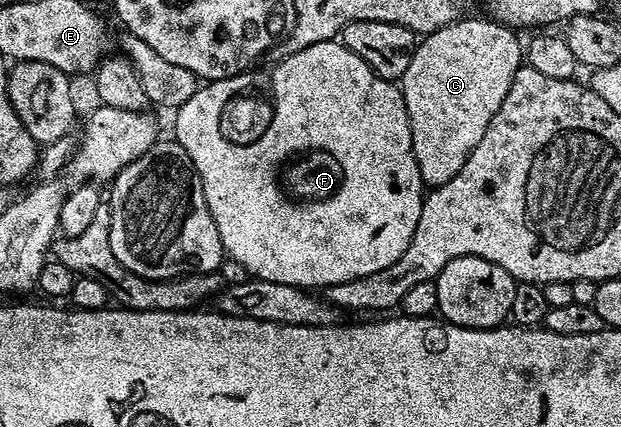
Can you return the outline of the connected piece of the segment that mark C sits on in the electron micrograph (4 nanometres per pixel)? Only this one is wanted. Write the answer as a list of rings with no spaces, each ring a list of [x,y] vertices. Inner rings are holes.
[[[483,16],[467,17],[427,34],[417,44],[410,67],[406,67],[398,82],[410,119],[414,159],[428,187],[450,183],[450,179],[462,171],[462,163],[470,159],[470,151],[474,151],[478,139],[486,135],[490,119],[494,119],[498,107],[502,107],[502,99],[506,99],[506,91],[510,91],[510,83],[514,83],[514,75],[522,67],[522,41],[513,30]]]

